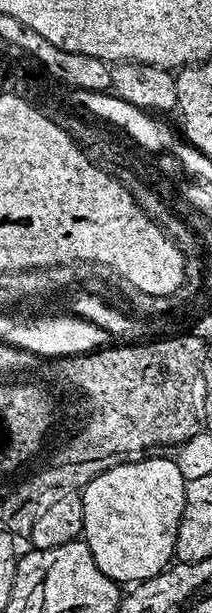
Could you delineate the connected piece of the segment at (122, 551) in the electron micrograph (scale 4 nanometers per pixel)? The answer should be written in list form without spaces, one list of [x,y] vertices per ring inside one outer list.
[[[149,454],[144,458],[129,458],[124,462],[117,462],[109,467],[113,466],[114,468],[109,468],[106,472],[105,469],[98,471],[97,477],[95,477],[81,492],[81,501],[83,502],[83,526],[85,527],[83,539],[85,545],[91,550],[91,558],[95,558],[95,566],[99,566],[99,570],[103,570],[103,574],[107,574],[107,578],[117,581],[118,585],[121,586],[133,586],[142,580],[149,580],[152,576],[159,575],[160,572],[170,567],[177,547],[179,522],[181,521],[183,510],[185,509],[185,486],[187,481],[183,474],[180,473],[176,459],[169,457],[168,460],[165,454]]]

